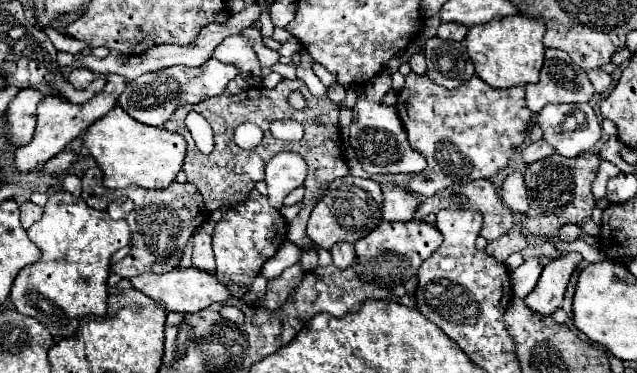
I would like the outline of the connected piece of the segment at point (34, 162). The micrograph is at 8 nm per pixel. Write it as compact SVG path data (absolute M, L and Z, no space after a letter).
M110 74L108 76L108 82L104 86L102 92L98 92L94 98L90 98L88 102L84 104L74 104L70 100L66 100L64 96L60 96L58 92L50 92L42 98L42 102L38 104L38 112L36 112L36 132L34 132L34 138L30 144L22 146L16 150L16 168L20 172L30 172L30 170L36 170L40 168L44 162L48 162L50 158L54 158L58 152L64 150L66 144L70 144L76 136L80 136L94 120L102 118L108 110L114 108L116 104L116 98L122 94L122 90L126 88L128 80L118 76L118 74Z

